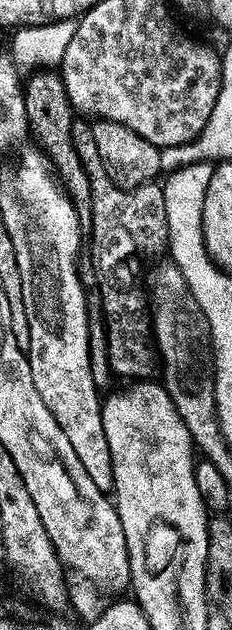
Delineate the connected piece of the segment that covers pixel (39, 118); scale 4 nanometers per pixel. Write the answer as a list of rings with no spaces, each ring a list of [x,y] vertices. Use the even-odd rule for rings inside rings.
[[[38,69],[31,72],[29,77],[24,83],[24,95],[25,113],[28,115],[31,134],[36,135],[39,148],[49,158],[55,174],[71,200],[76,203],[88,203],[91,199],[91,181],[74,145],[76,115],[69,103],[61,74],[54,69]]]

